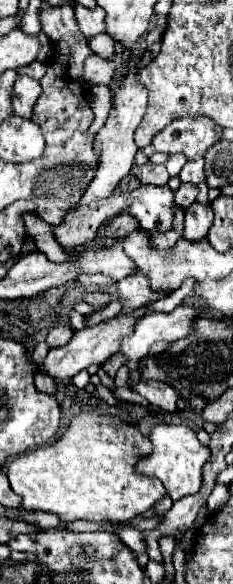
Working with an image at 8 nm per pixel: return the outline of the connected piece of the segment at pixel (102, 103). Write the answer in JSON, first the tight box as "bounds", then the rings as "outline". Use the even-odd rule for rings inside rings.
{"bounds":[88,84,110,134],"outline":[[[104,84],[94,86],[94,88],[90,90],[88,102],[90,102],[90,106],[92,106],[94,114],[96,114],[96,120],[92,122],[90,132],[96,134],[96,132],[104,126],[104,122],[106,122],[106,118],[108,118],[108,112],[110,112],[110,90],[108,90],[108,86],[104,86]]]}

